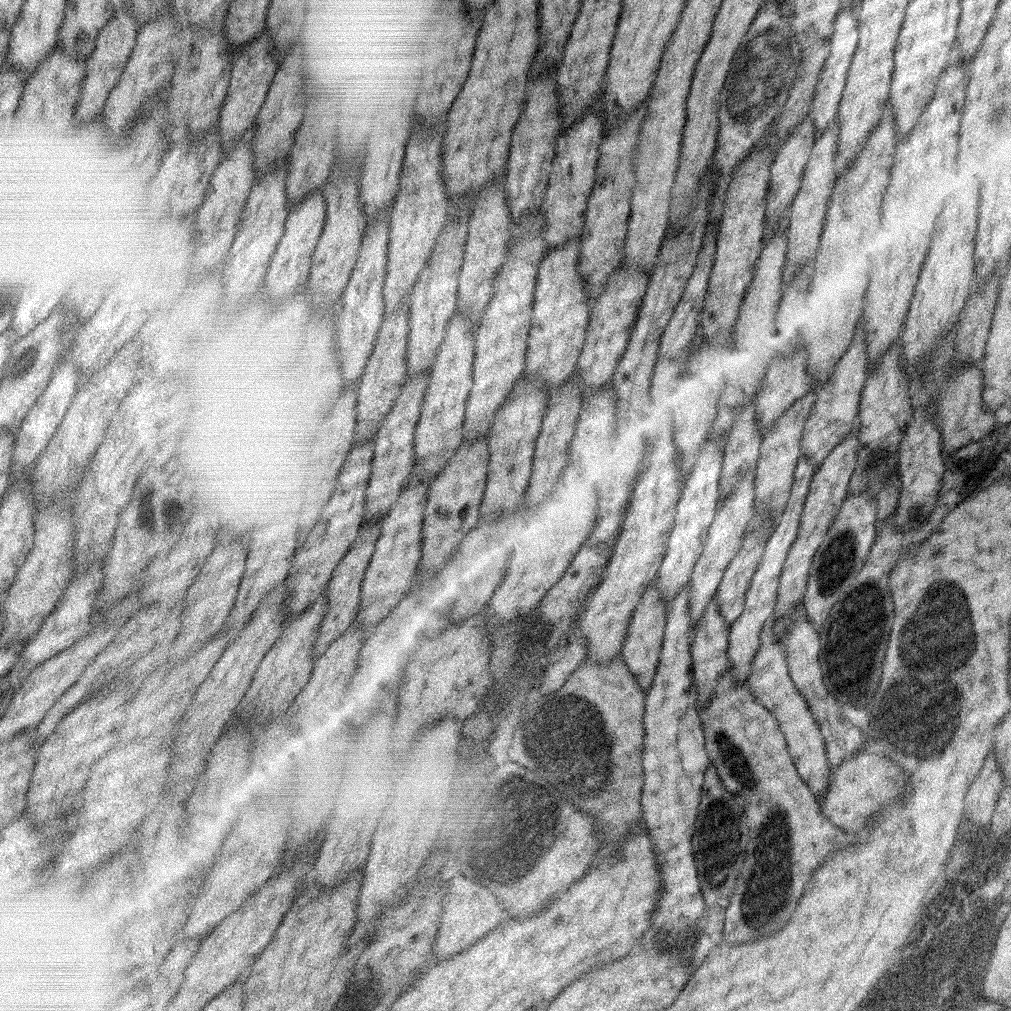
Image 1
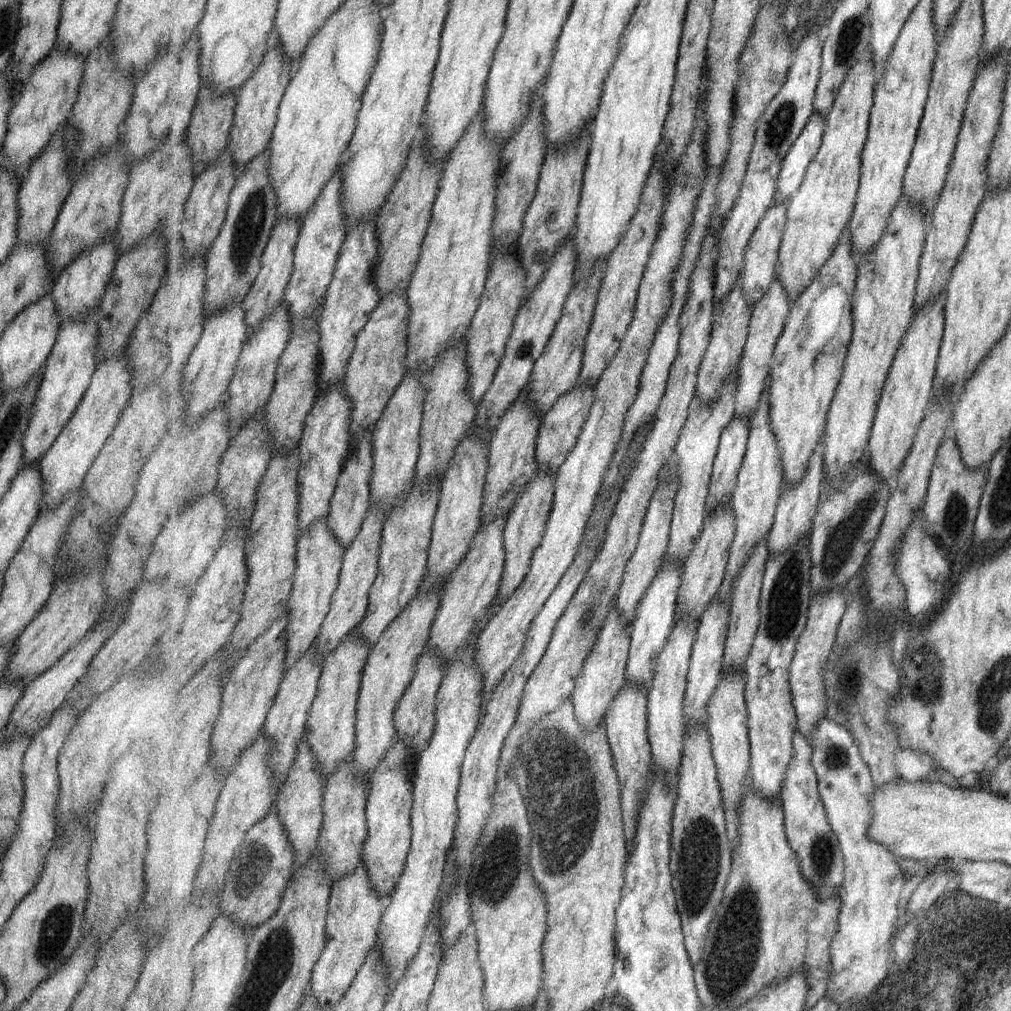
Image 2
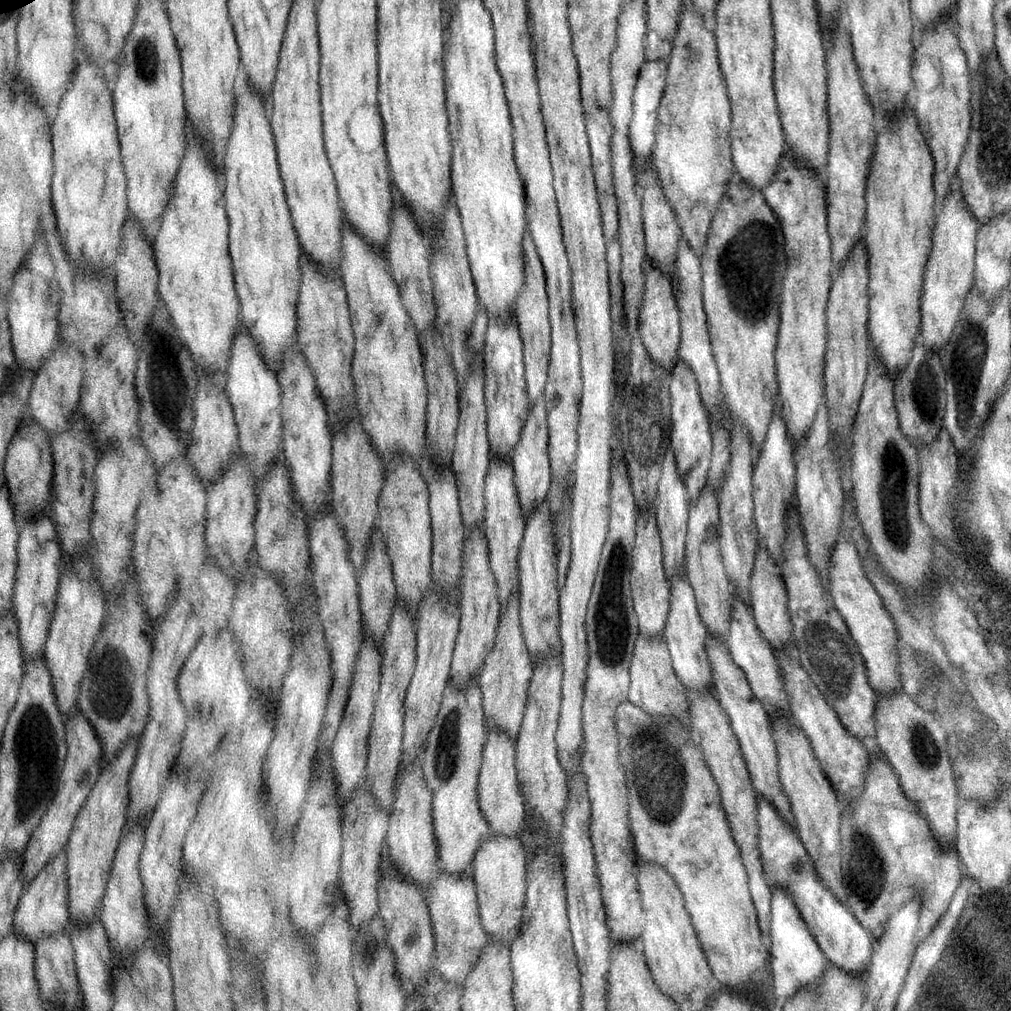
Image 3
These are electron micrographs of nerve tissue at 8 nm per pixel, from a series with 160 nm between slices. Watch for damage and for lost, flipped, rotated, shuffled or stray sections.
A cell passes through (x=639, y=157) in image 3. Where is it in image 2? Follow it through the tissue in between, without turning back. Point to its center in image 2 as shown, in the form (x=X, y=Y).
(x=801, y=155)

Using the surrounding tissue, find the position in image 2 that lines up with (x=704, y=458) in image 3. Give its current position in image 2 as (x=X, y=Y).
(x=720, y=527)

